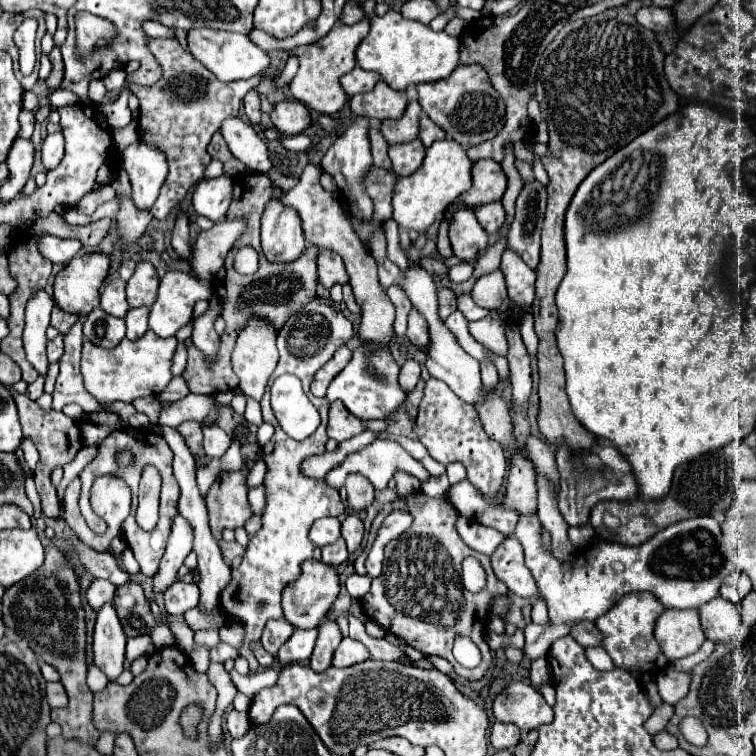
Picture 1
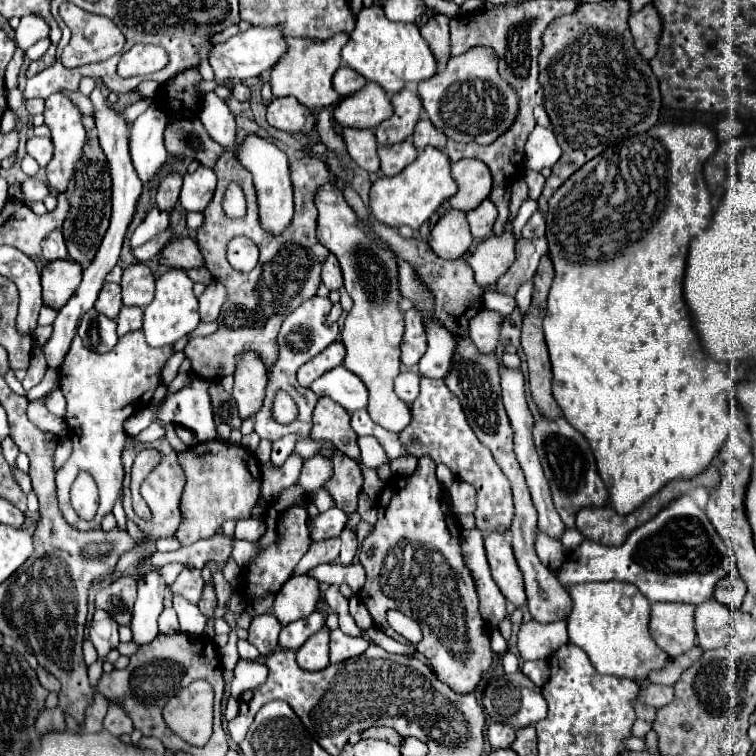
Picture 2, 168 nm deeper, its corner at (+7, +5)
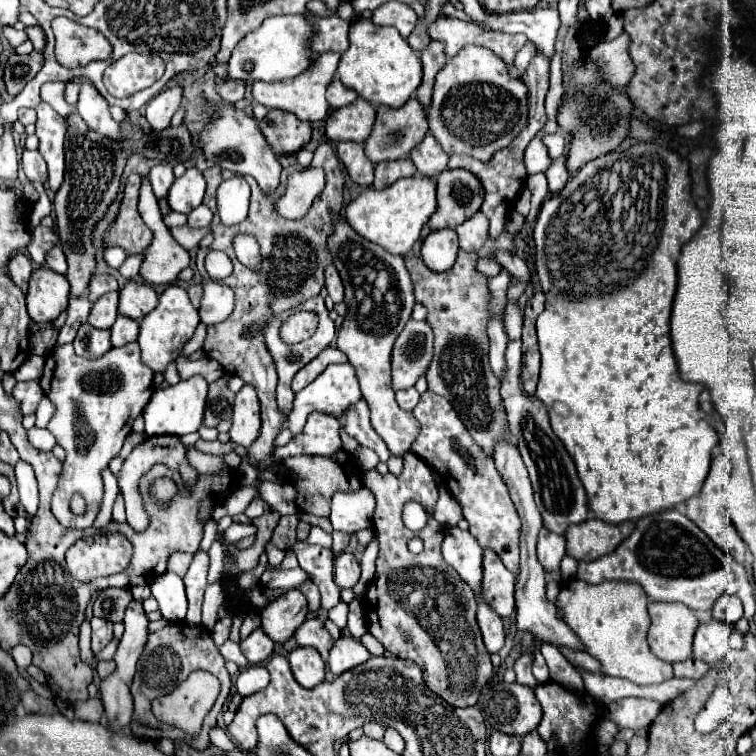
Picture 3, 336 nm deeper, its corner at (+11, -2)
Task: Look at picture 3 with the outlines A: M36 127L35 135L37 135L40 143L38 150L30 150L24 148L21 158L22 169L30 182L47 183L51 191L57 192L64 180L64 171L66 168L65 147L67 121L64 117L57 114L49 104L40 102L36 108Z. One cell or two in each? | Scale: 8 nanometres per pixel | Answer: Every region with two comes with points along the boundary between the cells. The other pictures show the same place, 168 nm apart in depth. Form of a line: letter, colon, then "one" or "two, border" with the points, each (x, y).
A: two, border (38, 150), (46, 163), (46, 182)

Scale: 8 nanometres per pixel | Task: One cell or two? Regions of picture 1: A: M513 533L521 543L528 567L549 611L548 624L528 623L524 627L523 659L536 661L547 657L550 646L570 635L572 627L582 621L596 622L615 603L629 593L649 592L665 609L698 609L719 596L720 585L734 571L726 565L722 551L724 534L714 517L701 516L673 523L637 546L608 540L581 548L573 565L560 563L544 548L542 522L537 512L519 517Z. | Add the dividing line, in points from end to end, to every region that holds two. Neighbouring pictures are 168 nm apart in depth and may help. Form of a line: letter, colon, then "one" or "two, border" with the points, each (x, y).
A: one

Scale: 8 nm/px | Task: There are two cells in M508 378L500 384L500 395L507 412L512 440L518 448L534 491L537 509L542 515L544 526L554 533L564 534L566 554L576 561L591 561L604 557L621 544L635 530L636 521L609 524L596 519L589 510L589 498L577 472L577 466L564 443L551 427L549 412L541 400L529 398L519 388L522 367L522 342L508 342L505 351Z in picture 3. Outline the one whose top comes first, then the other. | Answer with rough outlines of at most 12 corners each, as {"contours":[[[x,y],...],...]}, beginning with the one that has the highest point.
{"contours":[[[522,342],[500,384],[544,526],[591,516],[577,466],[541,400],[519,388]],[[593,515],[565,530],[576,561],[604,557],[635,530]]]}

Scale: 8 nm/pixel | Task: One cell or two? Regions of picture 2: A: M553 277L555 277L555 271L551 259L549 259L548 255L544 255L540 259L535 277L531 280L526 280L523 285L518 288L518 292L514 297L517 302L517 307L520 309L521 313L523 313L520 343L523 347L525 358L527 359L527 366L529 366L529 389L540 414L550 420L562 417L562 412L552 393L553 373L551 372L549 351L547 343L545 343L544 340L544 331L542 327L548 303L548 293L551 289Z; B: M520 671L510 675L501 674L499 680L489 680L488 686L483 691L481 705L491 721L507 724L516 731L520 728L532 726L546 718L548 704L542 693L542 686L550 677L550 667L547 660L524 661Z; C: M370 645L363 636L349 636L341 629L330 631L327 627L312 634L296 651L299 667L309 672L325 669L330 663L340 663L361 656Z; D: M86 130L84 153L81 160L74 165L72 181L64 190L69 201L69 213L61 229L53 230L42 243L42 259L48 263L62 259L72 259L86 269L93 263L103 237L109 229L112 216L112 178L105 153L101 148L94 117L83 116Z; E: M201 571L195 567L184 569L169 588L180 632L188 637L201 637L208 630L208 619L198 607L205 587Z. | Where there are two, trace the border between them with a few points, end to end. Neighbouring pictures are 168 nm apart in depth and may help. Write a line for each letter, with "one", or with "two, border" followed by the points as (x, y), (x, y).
A: two, border (533, 279), (530, 303), (523, 314)
B: two, border (520, 671), (531, 679), (541, 687)
C: two, border (330, 631), (328, 644), (330, 662)
D: two, border (61, 229), (60, 232), (65, 243), (68, 258)
E: two, border (171, 592), (179, 593), (188, 601), (197, 605)

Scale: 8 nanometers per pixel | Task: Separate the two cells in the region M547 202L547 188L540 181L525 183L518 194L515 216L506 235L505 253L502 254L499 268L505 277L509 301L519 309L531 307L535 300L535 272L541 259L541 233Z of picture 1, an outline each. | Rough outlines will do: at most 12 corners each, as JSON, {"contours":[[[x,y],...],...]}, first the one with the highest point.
{"contours":[[[540,181],[525,183],[505,250],[536,272],[548,202]],[[510,250],[499,268],[509,301],[519,309],[535,300],[535,271]]]}

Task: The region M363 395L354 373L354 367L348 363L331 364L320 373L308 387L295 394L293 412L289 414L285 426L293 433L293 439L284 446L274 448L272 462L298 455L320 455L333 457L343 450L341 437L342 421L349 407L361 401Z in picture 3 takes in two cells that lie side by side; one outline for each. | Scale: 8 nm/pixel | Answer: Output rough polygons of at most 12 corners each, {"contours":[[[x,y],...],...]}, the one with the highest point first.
{"contours":[[[349,362],[328,365],[295,394],[285,426],[313,411],[343,419],[363,395]],[[313,411],[272,462],[343,450],[341,419]]]}

